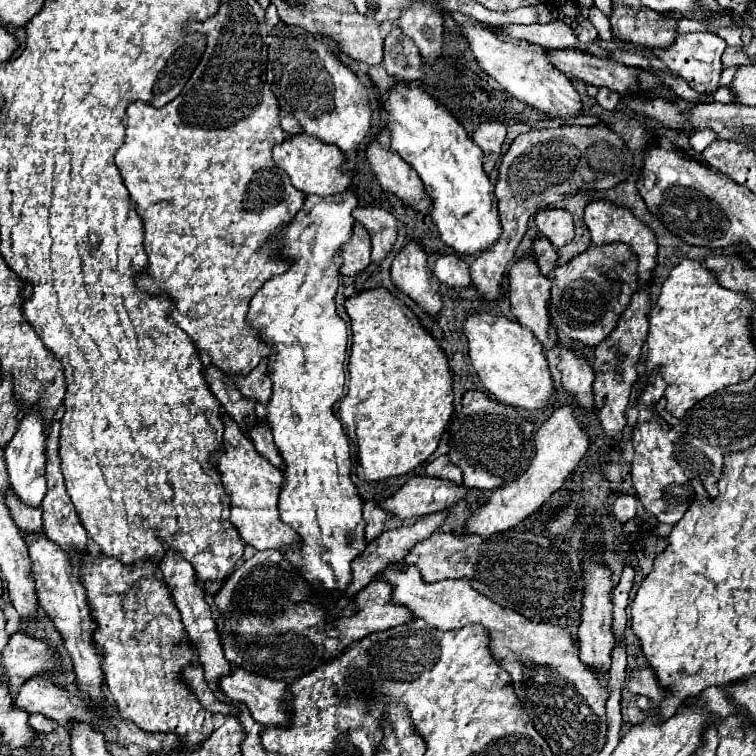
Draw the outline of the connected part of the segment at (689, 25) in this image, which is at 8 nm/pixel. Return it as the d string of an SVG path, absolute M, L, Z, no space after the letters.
M680 19L678 25L676 25L676 33L682 35L686 31L704 31L706 25L702 25L700 21L694 21L694 19Z

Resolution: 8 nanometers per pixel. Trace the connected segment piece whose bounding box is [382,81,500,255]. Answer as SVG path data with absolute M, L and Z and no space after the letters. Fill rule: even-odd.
M396 81L388 95L382 99L382 109L388 113L386 129L390 131L390 147L396 151L422 179L426 195L430 197L430 217L436 223L440 237L446 245L454 247L460 255L472 255L492 245L494 239L500 237L498 225L498 207L494 197L494 185L482 169L482 149L474 145L468 137L466 129L458 123L458 119L446 109L446 105L438 103L432 95L428 95L422 87L412 87L408 81Z

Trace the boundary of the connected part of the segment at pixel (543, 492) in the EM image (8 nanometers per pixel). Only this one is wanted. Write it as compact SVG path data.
M564 405L564 407L554 409L552 415L542 423L542 427L534 435L536 455L534 455L530 467L526 469L526 473L522 473L512 483L498 487L488 497L488 501L470 515L470 519L464 525L466 533L488 539L494 533L508 531L508 529L514 529L516 525L520 525L526 517L536 513L550 499L552 493L556 493L562 487L566 477L578 467L580 459L588 451L588 443L590 443L590 437L586 433L586 429L582 427L582 423L576 419L574 407Z

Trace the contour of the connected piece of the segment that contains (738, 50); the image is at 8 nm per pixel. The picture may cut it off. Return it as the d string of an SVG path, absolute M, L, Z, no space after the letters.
M728 47L726 51L724 51L724 55L722 55L722 63L724 63L724 67L740 67L740 65L748 65L750 61L754 61L752 57L746 57L744 55L744 51L742 51L742 47Z

